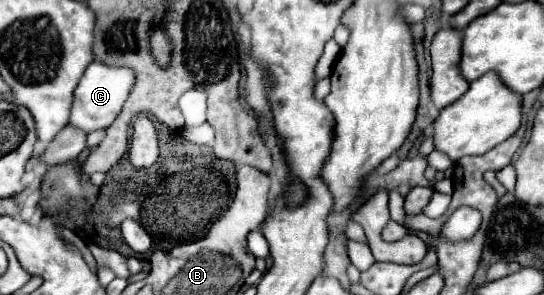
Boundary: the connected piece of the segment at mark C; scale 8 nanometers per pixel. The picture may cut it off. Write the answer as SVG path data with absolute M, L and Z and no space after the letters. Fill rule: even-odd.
M91 63L85 69L85 73L75 89L69 125L75 125L75 129L83 129L85 135L89 135L97 129L107 129L119 115L133 83L135 83L135 73L127 67L109 67L103 63Z

